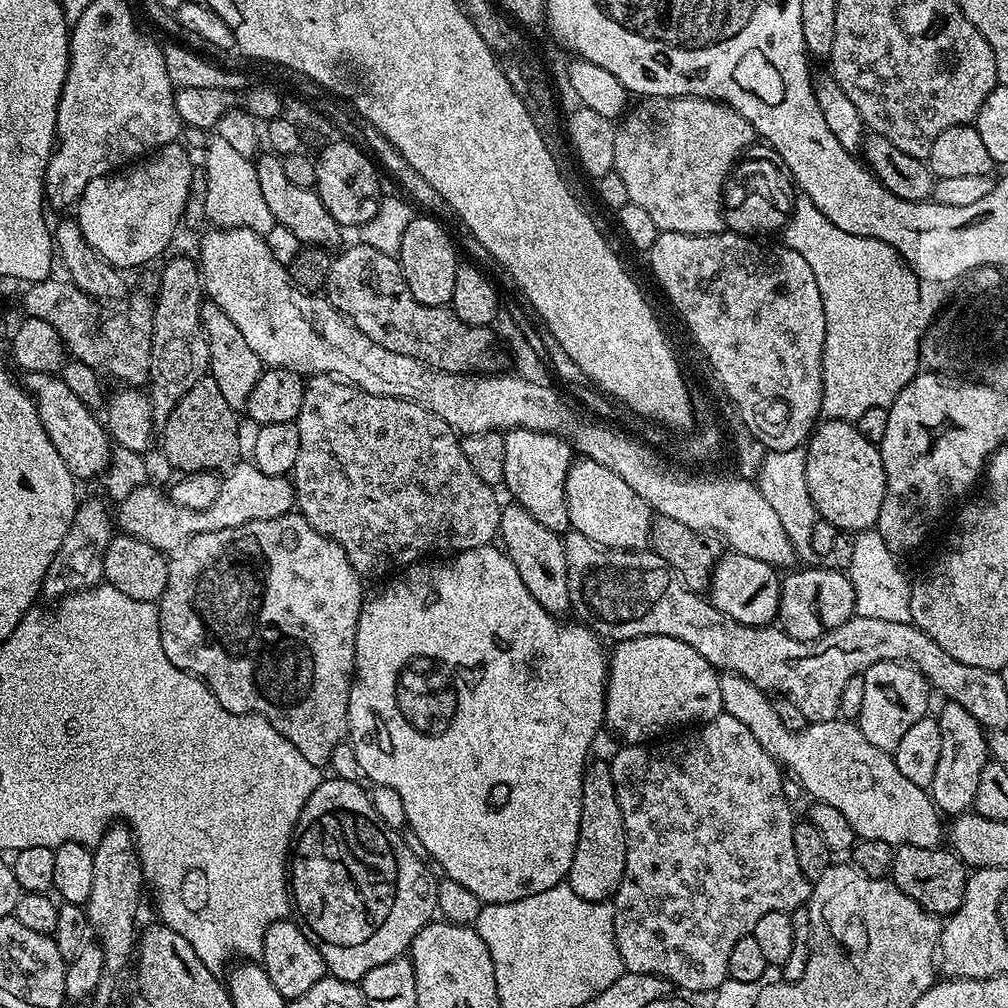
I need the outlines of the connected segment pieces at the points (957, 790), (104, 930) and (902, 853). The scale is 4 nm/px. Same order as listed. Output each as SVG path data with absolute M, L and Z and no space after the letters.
M951 702L943 705L945 708L938 712L940 729L942 730L942 755L938 758L938 770L934 770L934 782L930 789L932 803L936 805L941 813L955 818L967 813L975 805L976 791L978 790L978 778L982 778L982 770L990 763L988 755L988 738L985 729L981 728L980 723L962 706Z
M117 822L104 831L104 837L94 845L94 882L90 882L90 898L86 905L88 926L95 943L102 950L104 971L109 977L116 976L124 967L129 967L134 956L138 936L136 915L142 907L140 891L145 891L146 881L132 839L132 829Z
M902 844L896 848L890 879L898 890L902 890L902 894L918 902L918 906L937 918L947 918L964 905L969 875L964 861L947 847L923 848Z

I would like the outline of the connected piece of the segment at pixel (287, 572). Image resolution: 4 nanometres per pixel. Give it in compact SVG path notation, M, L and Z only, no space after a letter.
M296 510L278 518L251 520L242 526L203 532L191 536L169 559L166 590L158 601L162 650L166 650L166 658L170 658L174 666L184 672L191 672L193 676L199 676L212 689L216 701L228 712L239 716L263 716L270 722L270 726L274 726L274 730L278 730L278 734L282 734L296 747L298 754L302 754L302 758L306 758L310 766L324 770L330 765L334 748L348 736L348 695L356 671L356 627L366 599L366 593L360 584L363 584L362 577L346 558L342 546L338 546L338 542L334 542L329 536L323 536L321 532L314 530L306 517Z

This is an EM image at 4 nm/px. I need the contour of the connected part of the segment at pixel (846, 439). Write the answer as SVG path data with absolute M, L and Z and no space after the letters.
M829 419L817 423L806 441L804 473L819 519L830 522L839 531L850 533L863 532L875 525L882 510L886 474L879 447L862 438L855 423Z

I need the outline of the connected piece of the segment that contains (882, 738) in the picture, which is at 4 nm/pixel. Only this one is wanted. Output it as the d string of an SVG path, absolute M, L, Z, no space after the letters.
M879 660L862 675L864 689L858 726L862 734L866 734L866 742L870 742L870 746L878 746L883 752L891 753L898 746L898 742L902 742L906 730L910 730L914 722L929 715L929 681L911 664L899 660Z

